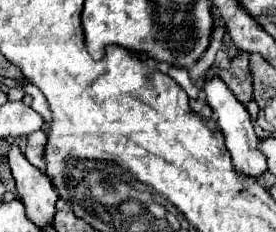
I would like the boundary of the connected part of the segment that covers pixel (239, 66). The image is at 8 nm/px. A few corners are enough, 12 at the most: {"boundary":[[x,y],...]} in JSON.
{"boundary":[[246,51],[228,69],[210,67],[204,79],[220,77],[240,103],[252,99]]}

